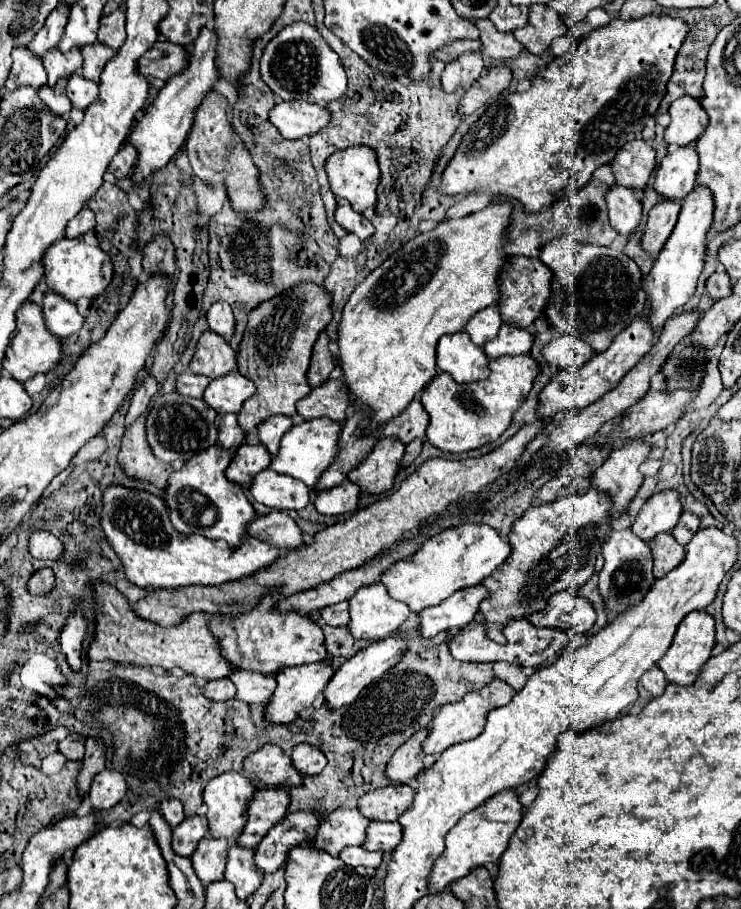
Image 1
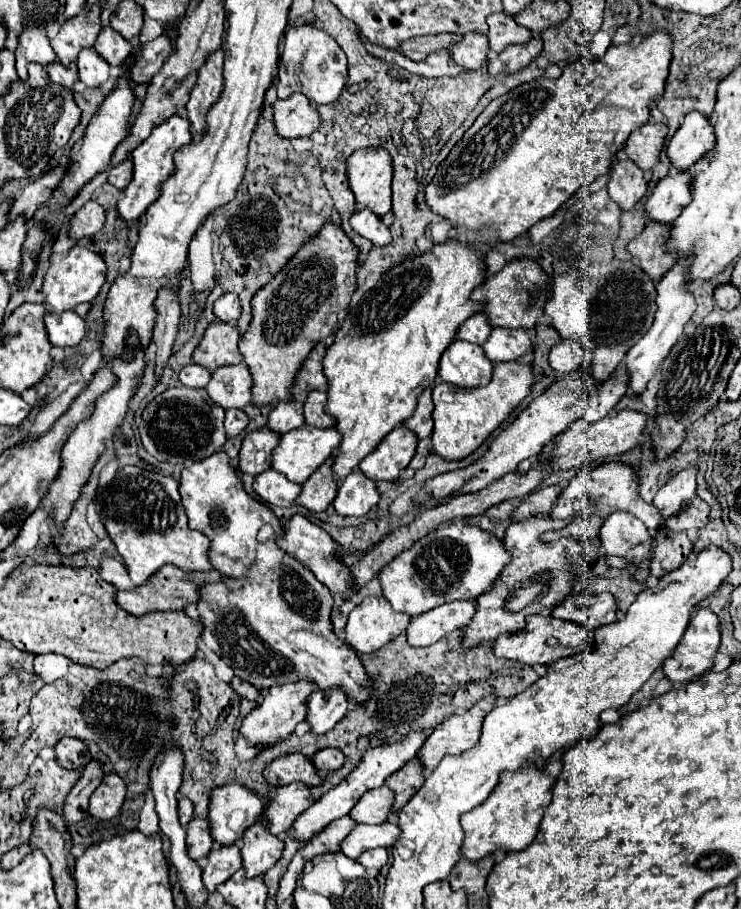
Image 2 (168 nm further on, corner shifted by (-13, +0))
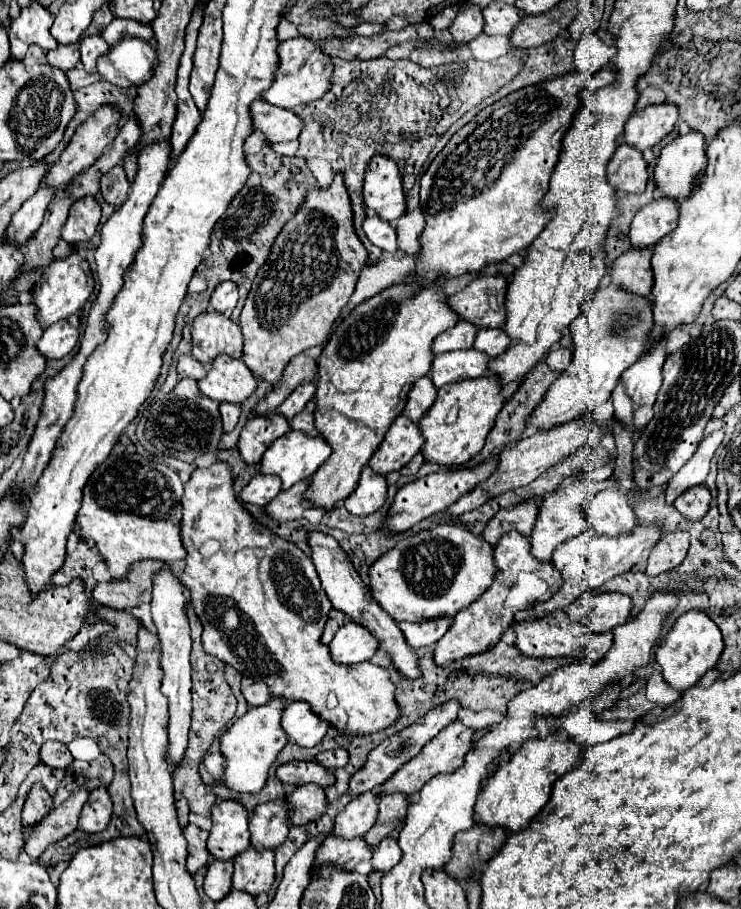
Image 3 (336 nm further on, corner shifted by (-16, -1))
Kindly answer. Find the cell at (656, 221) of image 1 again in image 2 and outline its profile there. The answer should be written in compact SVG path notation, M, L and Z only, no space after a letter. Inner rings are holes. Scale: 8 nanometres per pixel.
M647 222L645 230L627 244L627 252L633 258L637 258L635 262L653 282L659 282L663 274L667 274L675 264L673 252L667 254L667 248L665 248L669 228L671 228L669 224L665 226L665 224Z

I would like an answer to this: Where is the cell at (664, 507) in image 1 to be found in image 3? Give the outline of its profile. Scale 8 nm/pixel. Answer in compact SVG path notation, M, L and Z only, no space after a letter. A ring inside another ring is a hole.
M716 431L700 441L696 453L692 455L692 461L688 461L688 465L684 465L684 469L680 469L672 477L668 491L666 491L666 505L672 505L676 501L676 497L680 497L680 493L684 493L686 489L704 483L708 469L710 469L710 459L712 459L716 447L720 445L722 437L724 437L724 433Z

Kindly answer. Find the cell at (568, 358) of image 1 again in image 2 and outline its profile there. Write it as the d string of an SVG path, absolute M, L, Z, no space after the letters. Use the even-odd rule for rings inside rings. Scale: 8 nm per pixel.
M561 340L549 352L549 366L557 374L567 374L567 372L573 372L573 370L581 368L585 358L587 358L587 352L577 342Z

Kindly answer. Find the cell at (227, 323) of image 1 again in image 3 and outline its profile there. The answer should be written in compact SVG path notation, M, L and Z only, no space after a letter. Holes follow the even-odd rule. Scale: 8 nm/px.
M224 281L216 287L216 291L210 297L210 305L218 311L218 313L232 313L232 309L238 303L238 287L232 281Z

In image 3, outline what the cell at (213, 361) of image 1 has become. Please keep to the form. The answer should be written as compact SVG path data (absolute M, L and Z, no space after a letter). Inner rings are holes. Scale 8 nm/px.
M210 311L198 315L192 327L192 355L202 365L210 365L218 355L242 357L240 327L226 315Z

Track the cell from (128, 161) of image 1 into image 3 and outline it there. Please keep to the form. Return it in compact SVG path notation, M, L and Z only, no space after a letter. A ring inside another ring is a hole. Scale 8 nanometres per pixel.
M116 165L108 173L104 173L104 177L100 181L100 193L104 195L104 199L110 205L120 207L128 199L128 191L130 191L130 181L128 181L122 165Z

